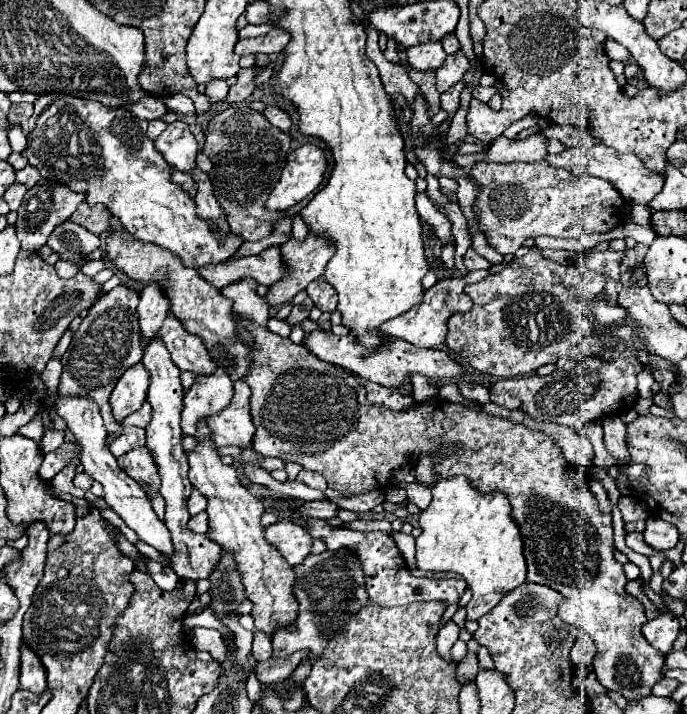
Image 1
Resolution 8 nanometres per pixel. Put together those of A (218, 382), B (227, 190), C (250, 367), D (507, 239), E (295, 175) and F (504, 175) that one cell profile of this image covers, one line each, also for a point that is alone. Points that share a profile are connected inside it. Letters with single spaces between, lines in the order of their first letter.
A
B
C
D F
E

